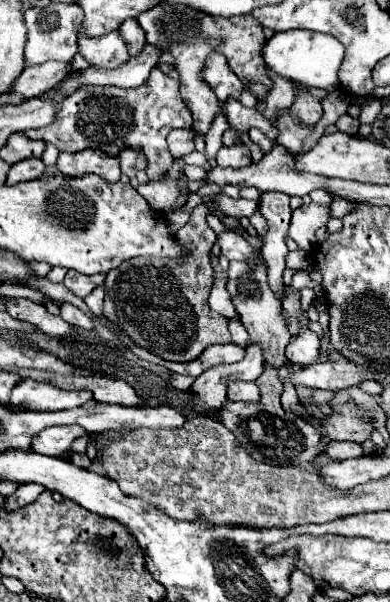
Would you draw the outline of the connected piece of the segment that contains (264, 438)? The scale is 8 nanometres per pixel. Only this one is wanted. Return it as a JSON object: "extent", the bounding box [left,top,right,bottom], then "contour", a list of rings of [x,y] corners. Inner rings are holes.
{"extent":[221,366,323,466],"contour":[[[265,366],[263,376],[257,380],[261,388],[259,402],[239,402],[239,408],[233,408],[233,402],[225,402],[221,408],[221,422],[237,434],[237,440],[247,446],[249,452],[255,452],[255,458],[261,462],[273,462],[281,466],[293,466],[299,462],[311,462],[323,448],[321,432],[317,432],[309,422],[299,418],[293,412],[285,412],[281,406],[283,384],[279,380],[279,370]]]}

